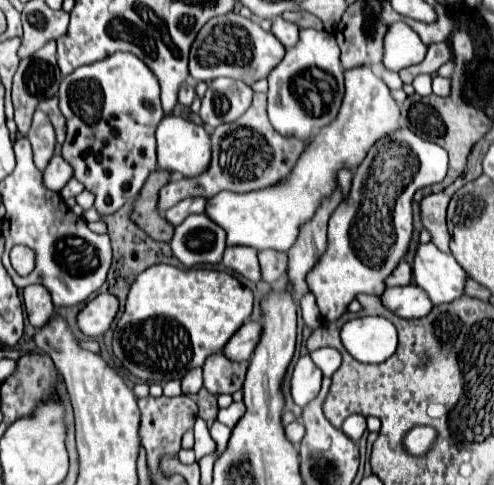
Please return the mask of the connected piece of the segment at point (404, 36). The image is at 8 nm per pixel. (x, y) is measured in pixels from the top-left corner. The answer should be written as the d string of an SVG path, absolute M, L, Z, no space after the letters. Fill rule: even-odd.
M396 22L386 30L384 36L384 66L398 72L406 66L422 62L426 56L426 44L422 44L420 36L404 24Z

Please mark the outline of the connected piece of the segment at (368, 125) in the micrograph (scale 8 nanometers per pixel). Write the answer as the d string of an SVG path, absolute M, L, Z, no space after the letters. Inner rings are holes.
M356 66L344 70L346 94L340 114L332 124L324 126L312 144L304 150L298 164L286 180L272 188L254 190L246 194L220 192L206 202L204 214L212 218L226 232L228 246L252 246L256 250L280 250L286 252L298 238L298 226L308 222L320 200L332 194L334 180L340 168L354 170L366 156L368 148L380 138L400 126L400 110L390 96L388 86L378 78L370 66Z

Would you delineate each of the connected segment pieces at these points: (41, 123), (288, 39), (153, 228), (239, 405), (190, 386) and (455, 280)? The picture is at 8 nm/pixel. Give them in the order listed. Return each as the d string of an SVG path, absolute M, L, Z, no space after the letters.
M42 110L34 112L32 126L30 126L30 132L28 132L28 140L30 140L32 150L34 150L34 164L40 170L44 170L48 160L54 154L56 136L54 136L54 128L52 128L48 116Z
M274 18L274 22L272 22L272 34L282 42L282 46L288 50L288 48L292 48L296 42L298 42L298 32L300 32L300 28L296 26L296 24L292 24L292 22L286 22L284 18Z
M164 170L152 172L144 182L144 188L140 190L140 196L134 202L134 210L130 212L130 220L158 242L170 242L174 232L172 224L168 224L162 216L158 216L158 208L156 208L158 190L168 182L168 178L170 172Z
M232 402L228 408L224 408L224 410L218 412L218 420L220 420L222 424L226 424L228 428L234 428L236 422L244 416L244 412L246 412L244 402Z
M194 368L190 370L184 378L182 378L182 394L196 394L202 388L202 368Z
M432 242L418 244L412 262L412 278L416 286L424 288L432 304L452 302L464 294L466 272L454 256L440 252Z

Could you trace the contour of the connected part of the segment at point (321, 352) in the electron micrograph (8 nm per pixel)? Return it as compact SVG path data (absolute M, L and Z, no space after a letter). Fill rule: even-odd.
M324 347L310 352L310 356L316 366L322 371L323 376L328 377L334 374L342 361L340 352L331 347Z

